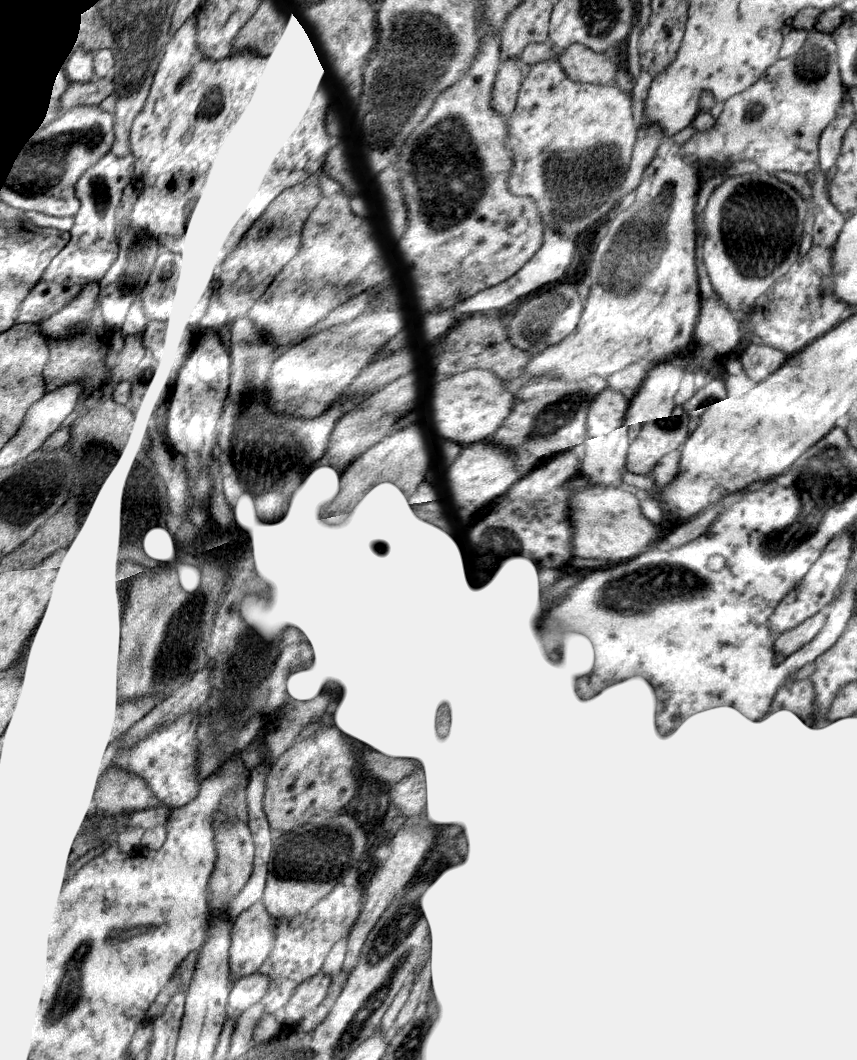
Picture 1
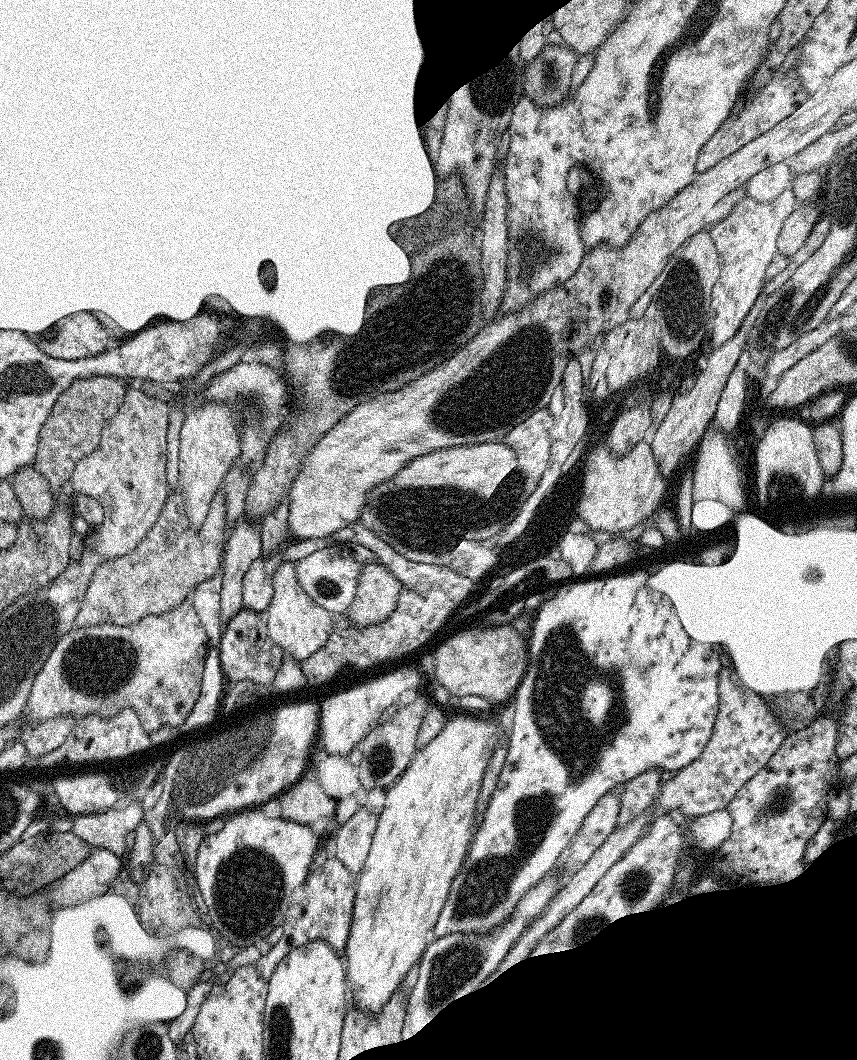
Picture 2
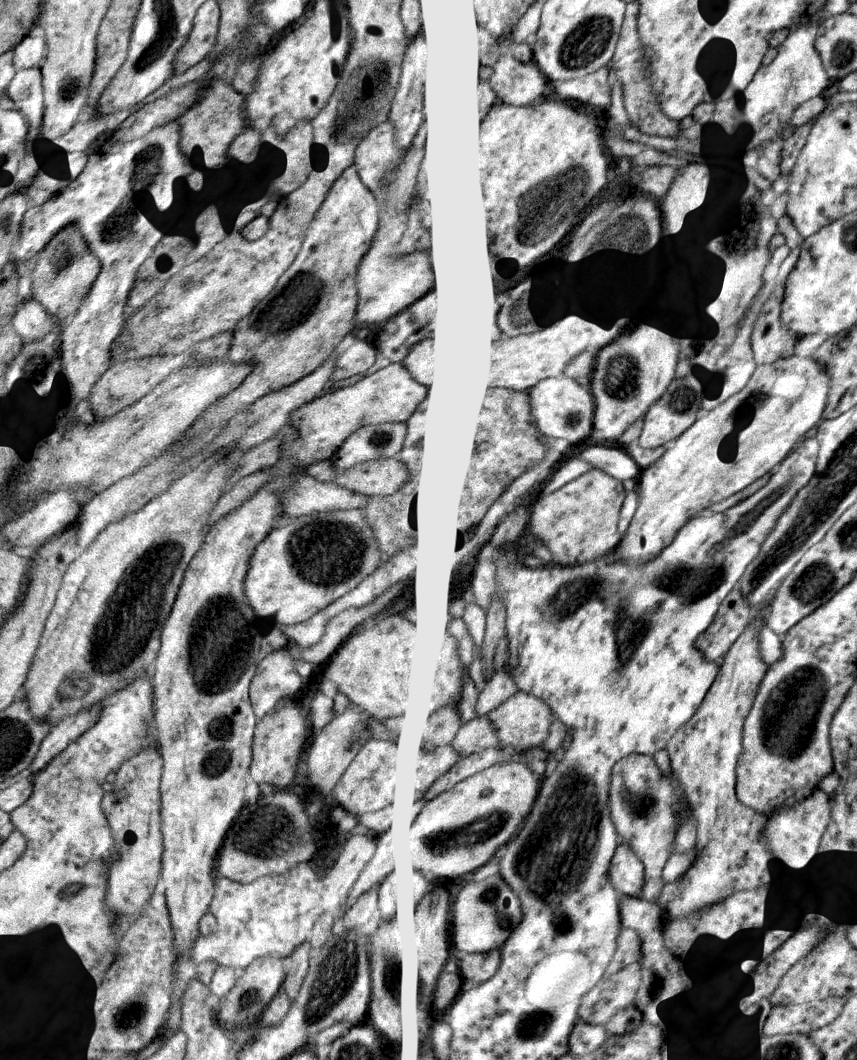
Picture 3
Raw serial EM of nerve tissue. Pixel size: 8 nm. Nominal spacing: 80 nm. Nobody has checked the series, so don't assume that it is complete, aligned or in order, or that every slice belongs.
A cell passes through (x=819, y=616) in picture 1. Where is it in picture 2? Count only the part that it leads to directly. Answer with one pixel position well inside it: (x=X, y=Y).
(x=637, y=793)

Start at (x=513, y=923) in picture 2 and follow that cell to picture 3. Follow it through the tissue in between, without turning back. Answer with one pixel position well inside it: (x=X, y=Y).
(x=851, y=445)

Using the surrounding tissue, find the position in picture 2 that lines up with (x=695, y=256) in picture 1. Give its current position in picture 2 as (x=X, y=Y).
(x=252, y=807)

